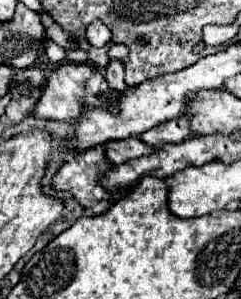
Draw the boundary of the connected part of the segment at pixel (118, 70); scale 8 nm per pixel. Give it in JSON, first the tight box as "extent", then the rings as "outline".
{"extent":[105,59,127,91],"outline":[[[111,59],[111,63],[109,63],[107,69],[105,69],[105,79],[107,79],[109,87],[115,89],[115,91],[125,91],[127,85],[125,85],[125,79],[123,79],[123,77],[125,77],[123,63],[117,61],[117,59]]]}

